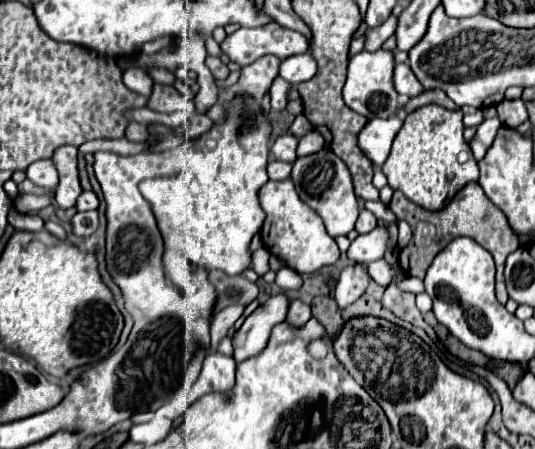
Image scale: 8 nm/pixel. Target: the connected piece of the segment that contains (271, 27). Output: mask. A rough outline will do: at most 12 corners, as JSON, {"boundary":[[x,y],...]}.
{"boundary":[[270,22],[238,28],[220,48],[248,66],[306,52],[302,34]]}

